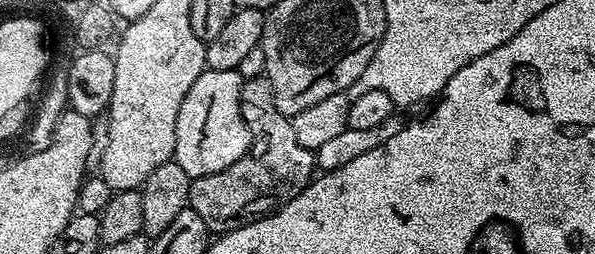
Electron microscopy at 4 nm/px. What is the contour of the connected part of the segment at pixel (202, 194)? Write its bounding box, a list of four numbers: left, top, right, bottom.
[188,74,316,234]

